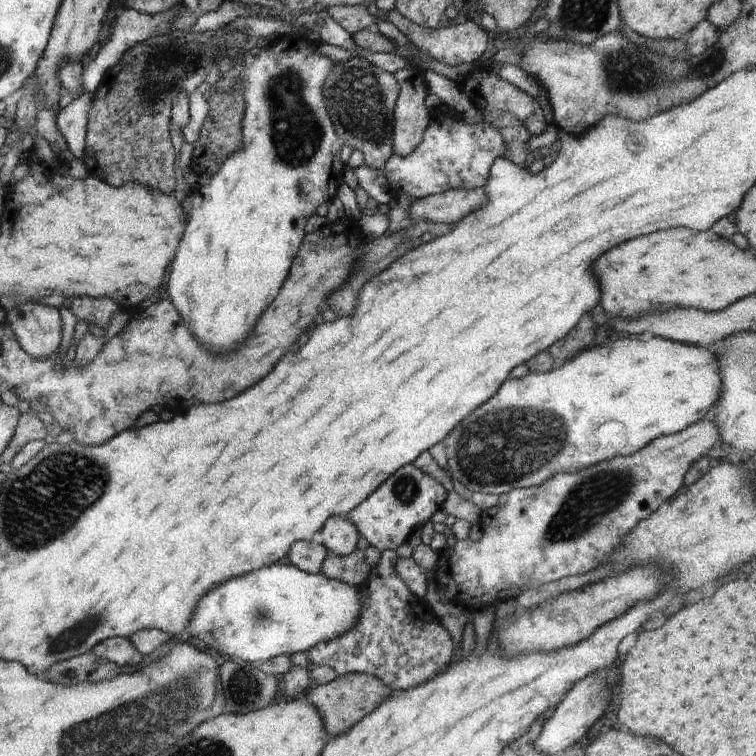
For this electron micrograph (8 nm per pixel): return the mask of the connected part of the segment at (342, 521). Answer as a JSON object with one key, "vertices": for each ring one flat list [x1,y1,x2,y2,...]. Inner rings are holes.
{"vertices":[[332,516,322,527,322,545,338,556,348,556,358,549,359,530,348,518]]}

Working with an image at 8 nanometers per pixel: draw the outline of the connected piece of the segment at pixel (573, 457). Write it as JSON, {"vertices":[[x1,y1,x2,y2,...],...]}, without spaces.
{"vertices":[[627,336,621,340,608,342,608,344,584,349,580,351,578,356,568,360,564,366,557,364,557,367,551,371,542,374,534,372,534,374,530,373,524,378,504,382,502,388,499,388,497,393,492,395,492,398,489,398,482,406,479,406,472,411,472,414,464,418,448,434,448,438,443,440,444,446,446,446,449,476,454,479,454,482,462,483,465,488,472,490,472,492,500,496,514,489,538,486,538,484,542,484,542,482,546,482,552,476,562,472,578,472,578,470,590,468,590,466,594,466,598,462,610,460,614,457,632,456,632,454,636,454,636,452,648,446,648,443,654,439,664,435,679,433,681,430,688,428,690,424,700,422,708,414,713,414,716,408,715,404,720,398,720,388,722,388,722,378,719,376,716,354,710,348,704,348,700,345,686,345,674,340,664,340,664,338,658,336,652,337,648,341,637,340]]}

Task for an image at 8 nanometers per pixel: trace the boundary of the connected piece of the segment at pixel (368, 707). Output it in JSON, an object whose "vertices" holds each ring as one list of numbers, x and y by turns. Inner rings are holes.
{"vertices":[[350,673,337,675,334,682,325,685,313,684,306,692,306,699,316,706,320,718,324,718,324,728,330,736,340,736,346,730,350,730,358,720,362,720,366,714,370,714,382,700,386,700,392,694,384,682,376,676,366,673]]}

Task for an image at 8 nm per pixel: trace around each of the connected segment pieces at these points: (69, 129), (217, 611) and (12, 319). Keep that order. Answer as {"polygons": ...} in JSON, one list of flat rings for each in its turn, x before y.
{"polygons":[[[84,91,76,100,66,107,58,108,56,115,56,128,64,136,68,150,74,158,84,160,84,147,86,146,86,125,90,106,92,106,92,92]],[[276,563,240,578,230,578,228,582,222,582,220,586,208,590,208,594,204,594,204,598,200,598,200,602,196,604,196,610,192,612,192,622,188,622,186,630,196,640,221,655,257,665,276,656,308,652,316,644,328,642,352,630,352,626,356,626,356,620,360,618,360,610,364,610,364,594,360,594,360,585,350,586,346,582,328,578,322,572,308,574,292,563]],[[34,302,22,303,7,312,7,320,28,356,50,358,58,353,62,338,58,308]]]}

